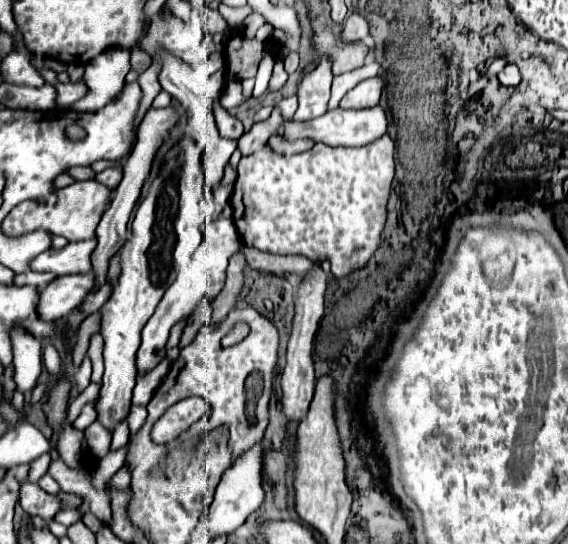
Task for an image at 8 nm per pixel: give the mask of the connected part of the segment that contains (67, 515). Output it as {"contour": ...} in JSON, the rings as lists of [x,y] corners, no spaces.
{"contour":[[[74,508],[74,510],[62,510],[62,512],[56,514],[56,520],[58,520],[60,524],[64,524],[64,526],[70,526],[70,524],[78,522],[80,518],[82,518],[82,512],[80,512],[78,508]]]}

